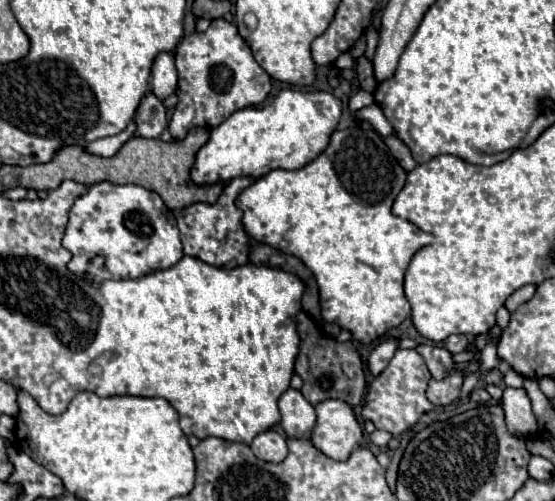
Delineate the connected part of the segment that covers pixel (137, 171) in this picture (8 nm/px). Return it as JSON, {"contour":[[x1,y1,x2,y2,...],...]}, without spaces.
{"contour":[[205,127,189,129,185,139,179,139,179,141,133,137,119,149,117,155,109,159,91,155,81,145,67,145,67,147,61,147,49,163,19,169,17,185,27,189,37,189,37,191,41,189,51,191,59,187,61,181,65,179,73,179,83,185,93,185,97,181,113,181,113,183,135,183,135,185,153,189,161,195,161,199,165,201,165,205,169,205,169,209,183,209,185,205,193,205,193,203,215,203,223,189,221,183,197,187,189,181,189,171,195,161,195,153,207,143,207,139,209,139,209,131]]}

